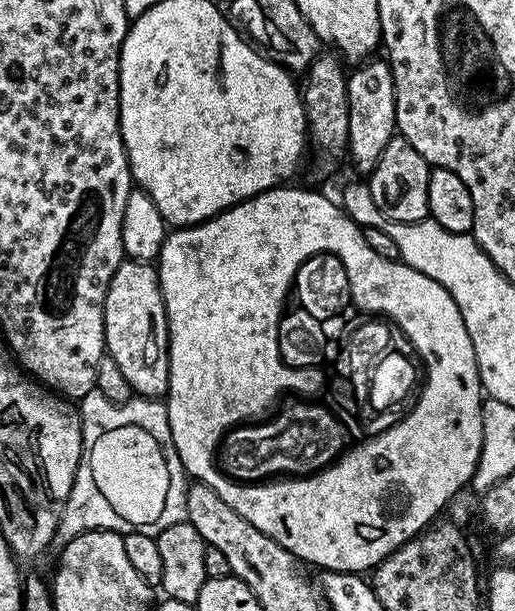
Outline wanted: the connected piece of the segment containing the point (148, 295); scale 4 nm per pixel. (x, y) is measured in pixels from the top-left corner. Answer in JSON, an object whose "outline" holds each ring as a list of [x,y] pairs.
{"outline":[[[122,259],[105,295],[105,351],[141,398],[161,398],[169,390],[169,323],[161,280],[152,263]]]}

